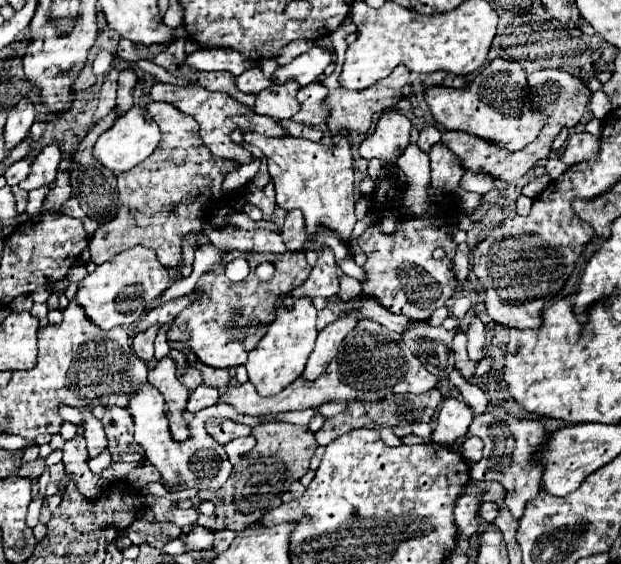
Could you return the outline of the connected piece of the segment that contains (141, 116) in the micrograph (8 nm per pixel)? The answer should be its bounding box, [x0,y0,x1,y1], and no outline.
[94,78,160,174]

